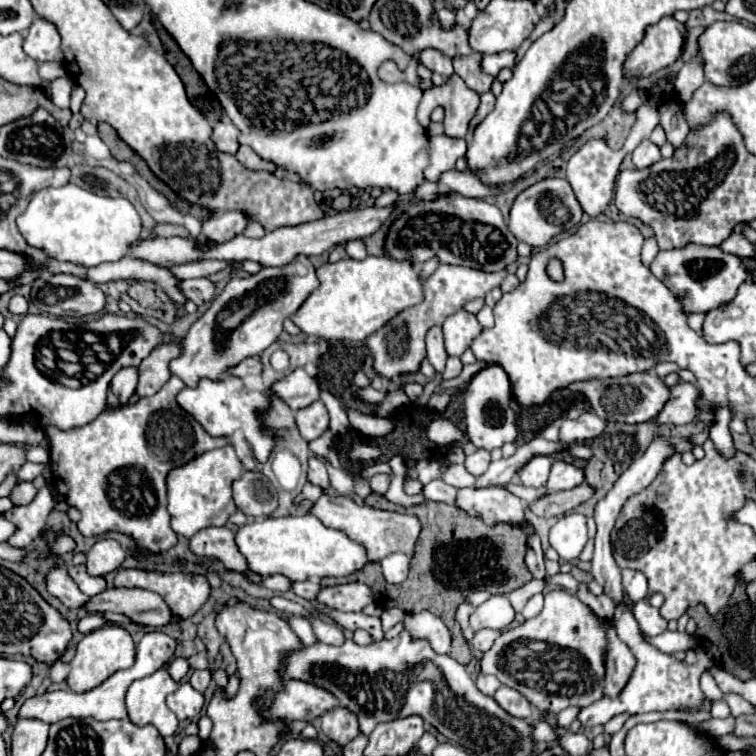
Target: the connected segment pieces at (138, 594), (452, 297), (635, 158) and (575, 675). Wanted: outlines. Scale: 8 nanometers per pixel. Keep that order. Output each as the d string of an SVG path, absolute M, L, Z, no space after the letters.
M110 588L104 590L104 594L98 594L88 602L88 612L118 612L128 616L134 624L142 624L148 628L162 628L170 624L172 612L162 596L148 592L148 590L136 590L136 588Z
M440 264L438 270L424 280L424 302L416 304L414 308L406 308L366 340L366 348L370 350L370 356L374 360L376 374L382 380L392 382L402 374L418 372L422 360L426 358L426 332L432 326L442 326L442 322L450 314L460 312L466 302L474 298L484 298L492 288L498 288L504 278L506 270L500 270L496 274L484 274L482 270Z
M642 140L632 152L632 162L636 164L636 168L648 168L658 160L660 160L660 148L652 146L652 142L648 140Z
M562 588L548 592L544 598L544 608L536 618L502 632L482 658L482 672L494 674L504 686L520 690L530 704L552 710L552 714L568 706L590 706L604 696L606 628L586 604Z

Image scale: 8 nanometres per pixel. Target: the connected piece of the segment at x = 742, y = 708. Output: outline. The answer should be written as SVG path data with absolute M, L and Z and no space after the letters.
M724 694L724 700L726 700L726 704L730 706L732 716L740 716L742 712L752 712L752 710L754 710L752 704L746 702L740 694Z

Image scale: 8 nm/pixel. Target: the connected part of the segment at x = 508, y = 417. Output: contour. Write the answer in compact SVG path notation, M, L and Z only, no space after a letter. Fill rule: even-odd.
M490 364L482 372L478 372L464 392L464 414L466 414L466 434L476 448L484 448L492 452L494 448L502 448L506 442L516 442L518 426L516 412L512 410L512 388L508 374L502 366Z

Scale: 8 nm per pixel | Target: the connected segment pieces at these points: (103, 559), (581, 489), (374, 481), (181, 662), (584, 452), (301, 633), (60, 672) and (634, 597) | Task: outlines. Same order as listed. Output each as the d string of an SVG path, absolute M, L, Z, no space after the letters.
M110 538L98 540L90 552L86 554L86 568L92 576L104 576L112 570L116 570L126 558L126 550Z
M580 484L572 490L564 490L564 492L554 492L548 494L544 498L540 498L538 502L534 502L530 508L536 516L560 516L566 514L570 510L574 510L578 504L586 502L588 498L592 498L596 492L594 486L590 484Z
M376 474L370 478L370 488L378 494L384 494L388 490L390 484L390 474Z
M174 658L174 660L168 664L168 672L170 672L170 676L172 676L176 682L180 682L180 680L188 674L188 670L190 670L188 658Z
M578 442L568 444L566 450L568 450L572 456L576 456L576 458L586 458L586 460L588 460L588 458L592 456L592 450L590 450L588 446L584 446L584 444L578 444Z
M290 616L290 618L286 618L286 622L288 622L288 626L292 628L292 632L294 632L302 642L316 642L316 636L314 636L312 626L310 626L308 620L304 620L304 618L300 618L300 616Z
M56 660L56 662L52 664L52 668L50 668L50 680L58 684L58 682L66 680L68 672L70 672L70 666L64 664L64 662L60 662L60 660Z
M622 570L622 586L624 592L628 594L628 598L636 604L640 598L648 596L648 586L646 586L646 578L642 572L638 570Z

